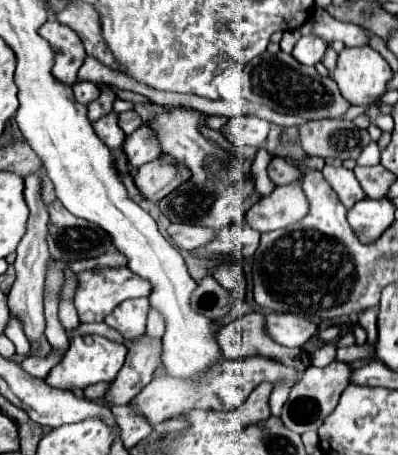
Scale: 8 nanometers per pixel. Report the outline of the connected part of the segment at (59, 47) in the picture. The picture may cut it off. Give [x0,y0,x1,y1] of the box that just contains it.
[39,20,85,84]

